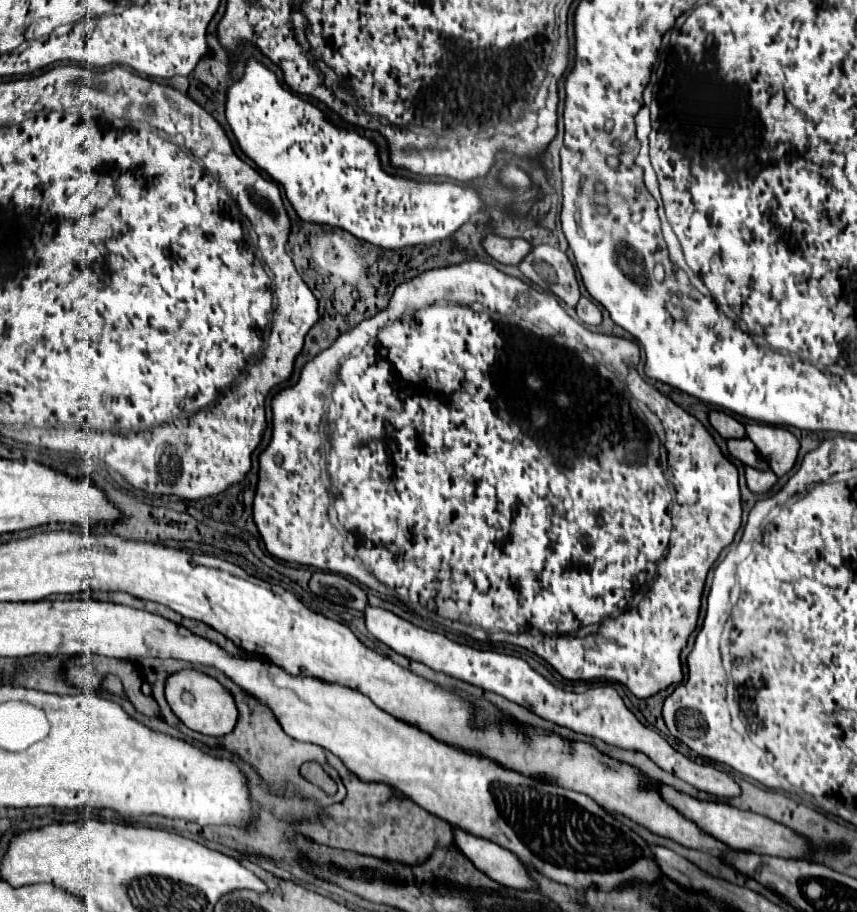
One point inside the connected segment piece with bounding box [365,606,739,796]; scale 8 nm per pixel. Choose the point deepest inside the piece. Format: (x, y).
(599, 712)

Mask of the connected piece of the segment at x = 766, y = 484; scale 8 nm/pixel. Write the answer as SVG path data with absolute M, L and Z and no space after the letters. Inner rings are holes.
M745 466L745 478L747 478L749 490L757 494L767 492L777 482L777 476L771 470L757 470L751 466Z

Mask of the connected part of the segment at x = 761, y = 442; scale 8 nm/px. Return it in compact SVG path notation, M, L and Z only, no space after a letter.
M753 422L745 424L745 432L777 476L783 476L793 468L799 452L799 442L789 430Z

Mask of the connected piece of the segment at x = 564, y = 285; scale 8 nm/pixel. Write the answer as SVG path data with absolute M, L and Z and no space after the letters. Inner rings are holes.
M541 244L533 246L533 250L521 260L519 270L539 288L553 292L561 300L565 300L569 306L575 306L581 292L579 282L573 270L573 264L569 262L567 254L559 248Z

